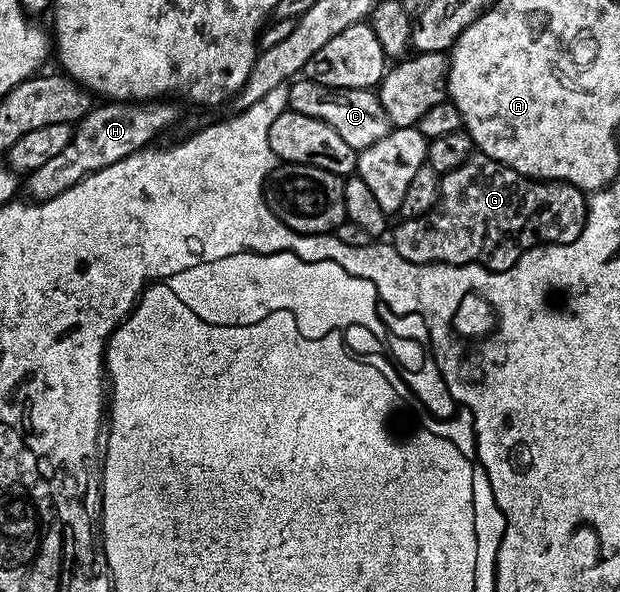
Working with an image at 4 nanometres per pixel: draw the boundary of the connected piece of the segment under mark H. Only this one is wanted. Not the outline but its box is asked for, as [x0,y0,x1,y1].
[25,100,179,202]

